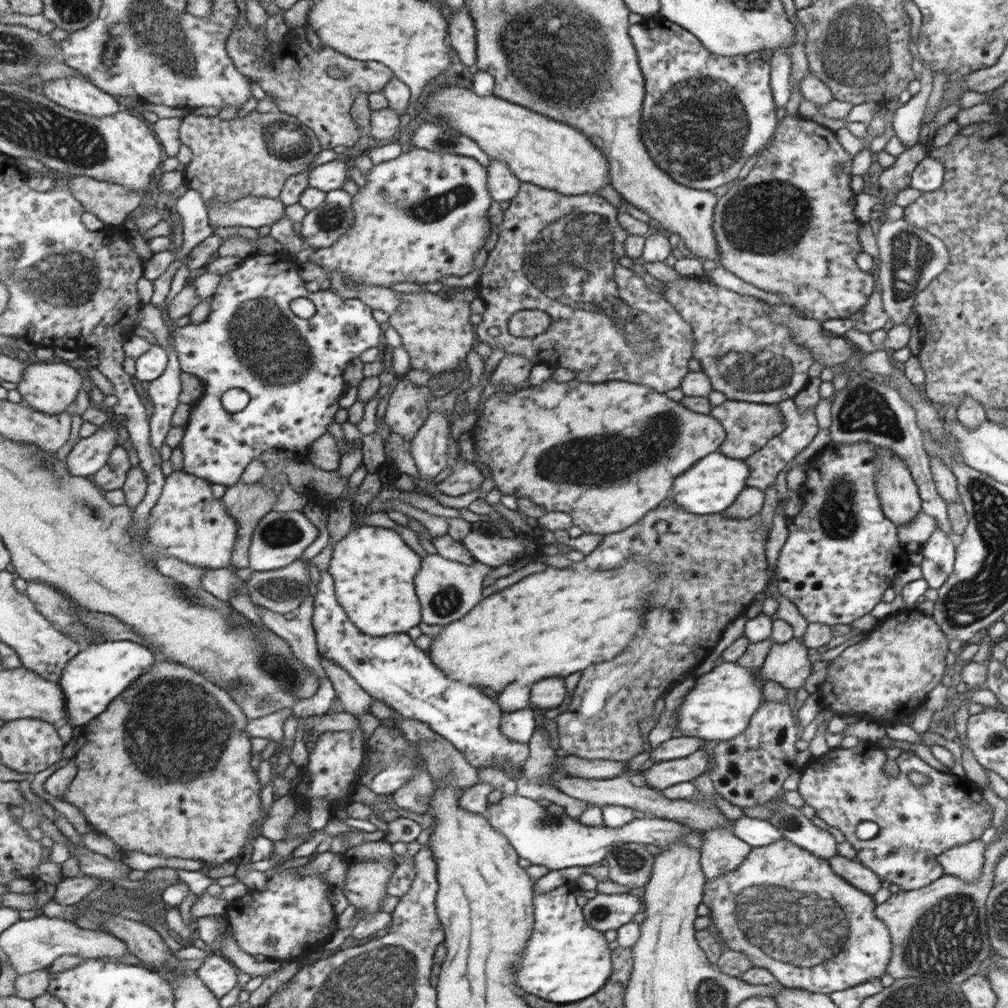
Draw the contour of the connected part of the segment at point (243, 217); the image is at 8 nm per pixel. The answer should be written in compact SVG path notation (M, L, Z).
M248 196L235 202L214 198L207 202L214 228L273 226L285 217L285 203L277 198Z

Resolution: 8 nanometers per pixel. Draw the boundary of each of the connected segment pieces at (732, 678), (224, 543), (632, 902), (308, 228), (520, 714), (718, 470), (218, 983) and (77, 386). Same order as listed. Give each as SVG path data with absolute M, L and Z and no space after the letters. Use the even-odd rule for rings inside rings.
M722 662L714 666L707 674L695 676L692 678L691 688L681 701L677 711L679 717L673 730L678 730L683 738L699 738L705 741L718 740L725 741L735 739L738 735L745 732L749 720L755 715L758 708L761 707L761 680L759 680L759 670L751 668L741 668L736 662Z
M183 470L166 477L162 495L146 520L148 543L136 535L131 524L128 532L147 560L157 563L160 556L174 556L187 564L204 568L225 568L231 564L231 552L236 548L240 526L230 515L222 499L214 496L212 483Z
M629 893L601 894L587 899L582 906L584 919L590 927L604 933L606 930L616 930L622 924L627 924L643 909L640 899Z
M345 190L326 193L325 202L306 213L301 227L305 242L315 250L336 244L355 222L354 196Z
M514 708L503 713L500 731L509 740L527 744L536 731L534 712L531 709Z
M712 452L699 460L689 472L677 478L677 488L673 488L673 501L682 509L698 515L715 515L727 510L744 490L750 470L744 459L735 459L720 452Z
M208 954L196 971L217 998L223 998L237 986L240 968L225 956Z
M58 360L33 363L26 366L23 380L18 382L17 390L31 408L49 415L58 415L67 410L67 406L75 404L79 390L83 388L83 376L77 371L77 365L61 363Z

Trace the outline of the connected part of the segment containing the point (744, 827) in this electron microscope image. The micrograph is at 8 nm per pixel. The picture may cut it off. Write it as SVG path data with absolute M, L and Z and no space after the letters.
M745 816L734 821L731 833L750 847L765 846L782 838L782 832L773 827L769 820Z

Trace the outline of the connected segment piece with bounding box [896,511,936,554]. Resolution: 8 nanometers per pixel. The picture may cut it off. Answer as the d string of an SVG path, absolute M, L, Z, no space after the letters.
M919 511L914 519L902 525L896 525L899 544L905 548L907 554L918 550L936 529L936 522L932 516Z

